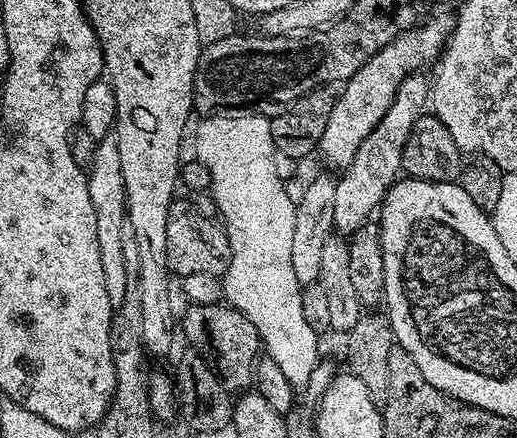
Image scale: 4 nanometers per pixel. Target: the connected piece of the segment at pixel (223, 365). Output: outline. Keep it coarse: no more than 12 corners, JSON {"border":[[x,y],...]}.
{"border":[[227,304],[189,305],[188,346],[229,392],[247,391],[259,328]]}

